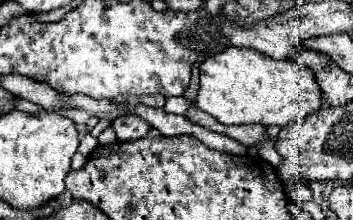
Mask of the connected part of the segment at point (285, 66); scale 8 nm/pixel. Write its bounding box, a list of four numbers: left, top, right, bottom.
[196,48,322,128]

